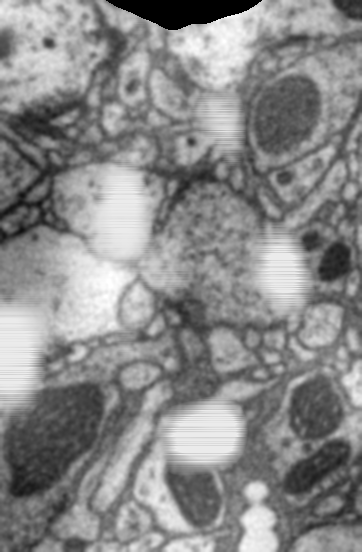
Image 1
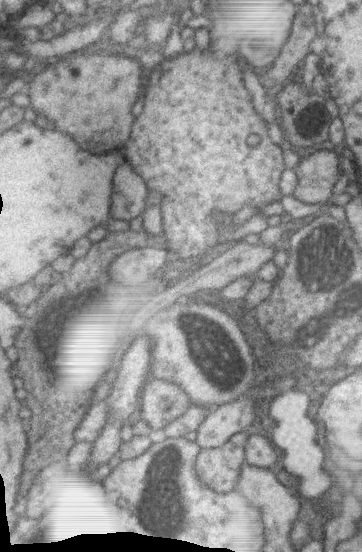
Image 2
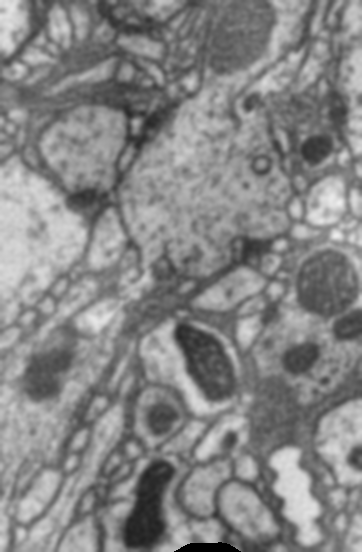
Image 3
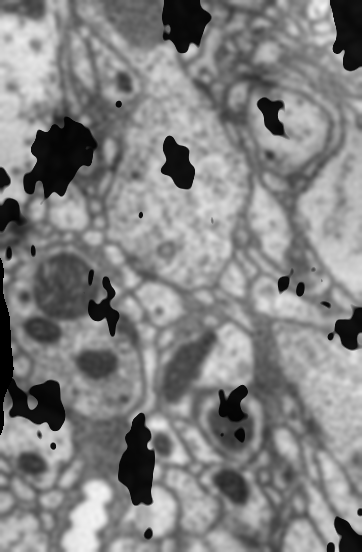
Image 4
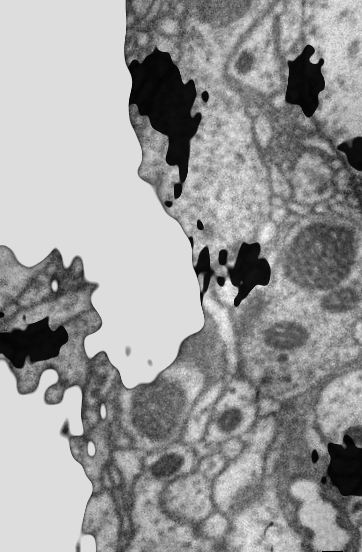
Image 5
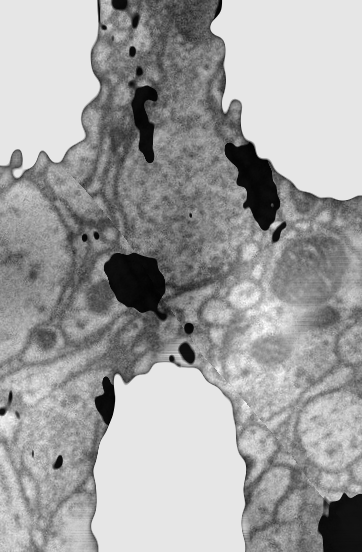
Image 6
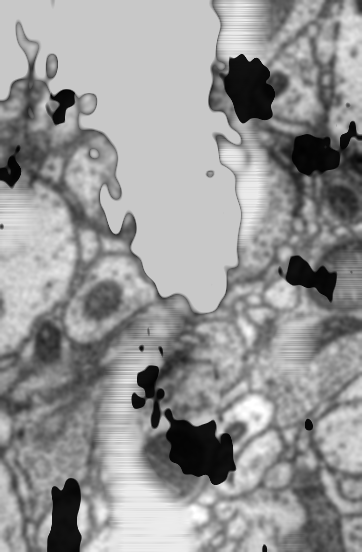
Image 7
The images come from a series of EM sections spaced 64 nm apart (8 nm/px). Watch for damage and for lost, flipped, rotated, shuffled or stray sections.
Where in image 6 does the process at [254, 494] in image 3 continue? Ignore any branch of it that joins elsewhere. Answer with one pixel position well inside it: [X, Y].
[265, 497]

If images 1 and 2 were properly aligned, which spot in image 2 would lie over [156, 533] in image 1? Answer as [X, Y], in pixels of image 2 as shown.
[189, 413]

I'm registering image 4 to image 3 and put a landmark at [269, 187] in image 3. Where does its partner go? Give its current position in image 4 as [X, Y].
[126, 195]

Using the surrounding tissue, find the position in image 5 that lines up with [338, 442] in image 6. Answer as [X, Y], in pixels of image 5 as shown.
[355, 423]

